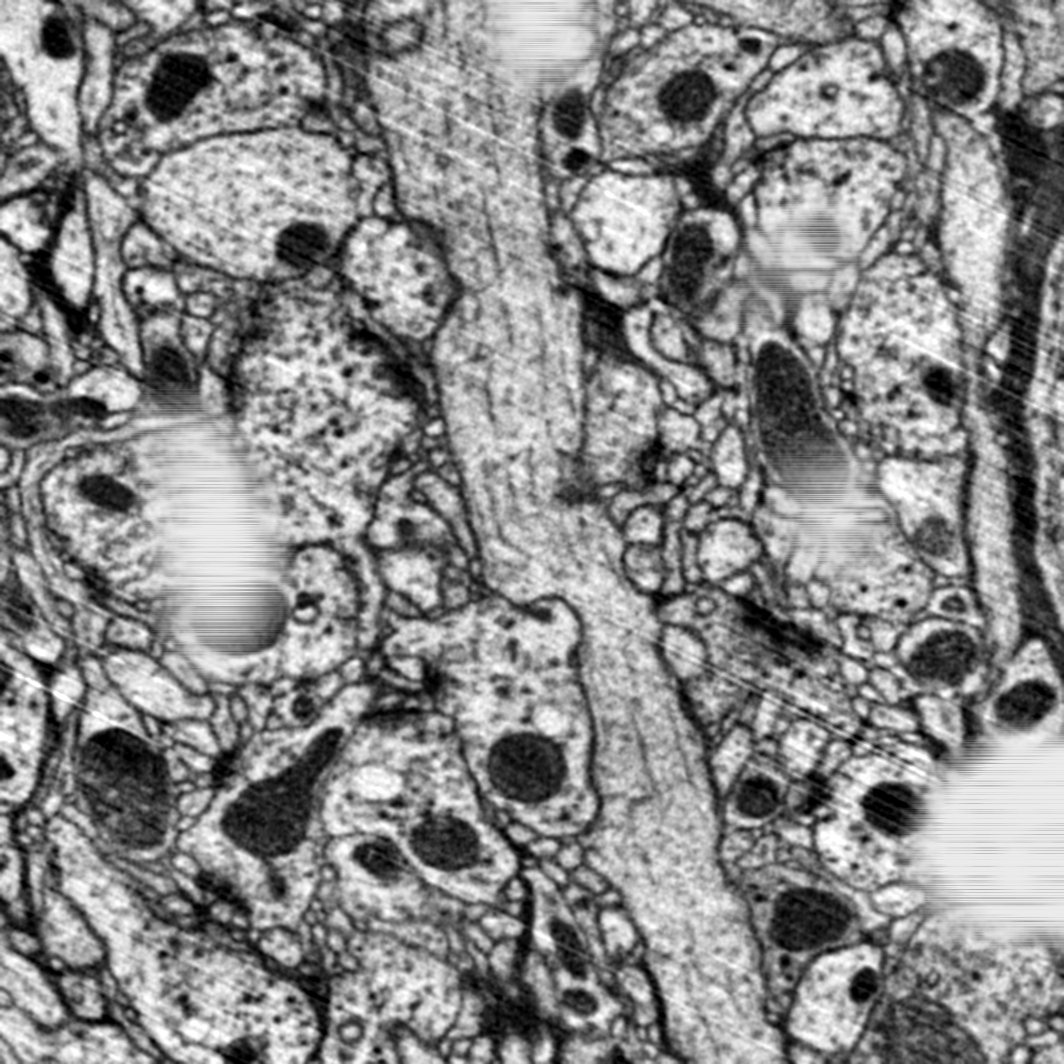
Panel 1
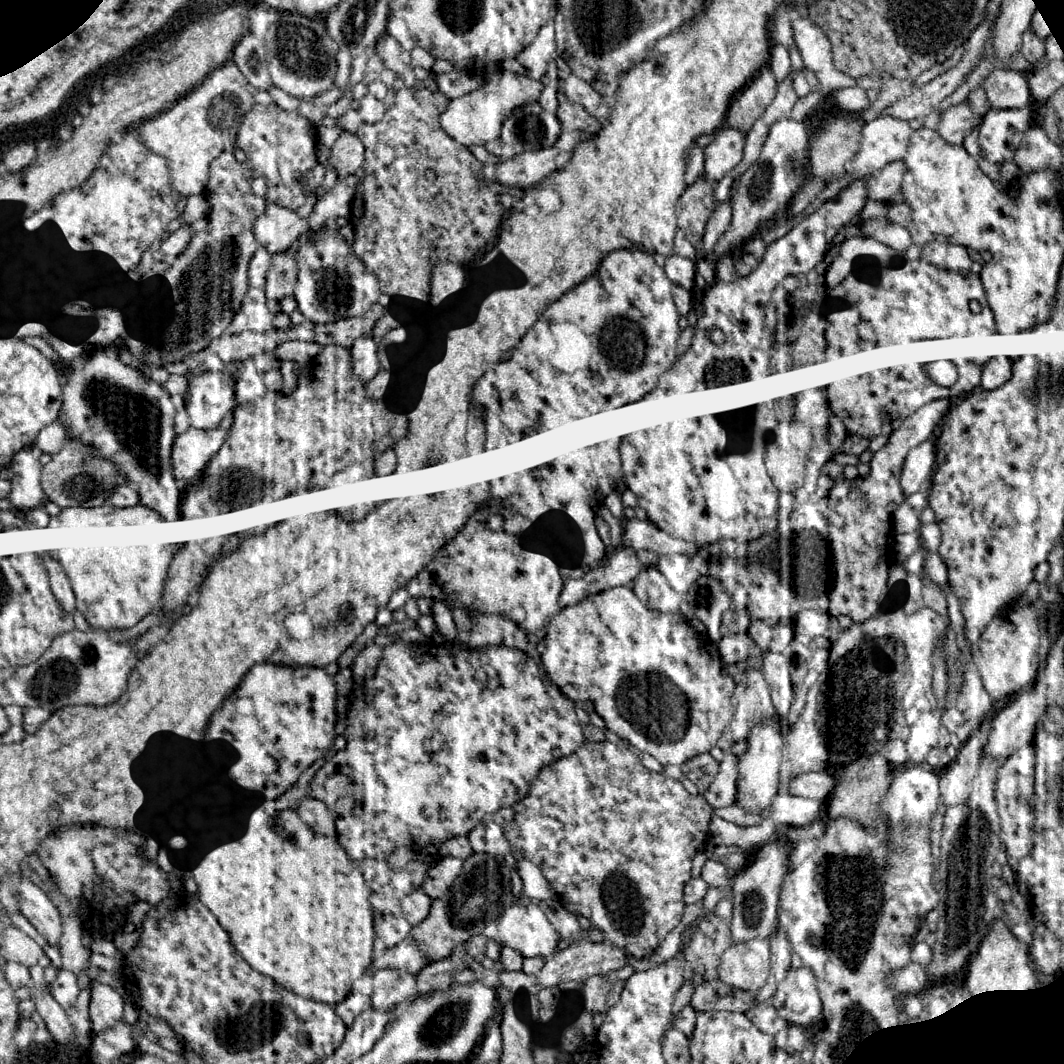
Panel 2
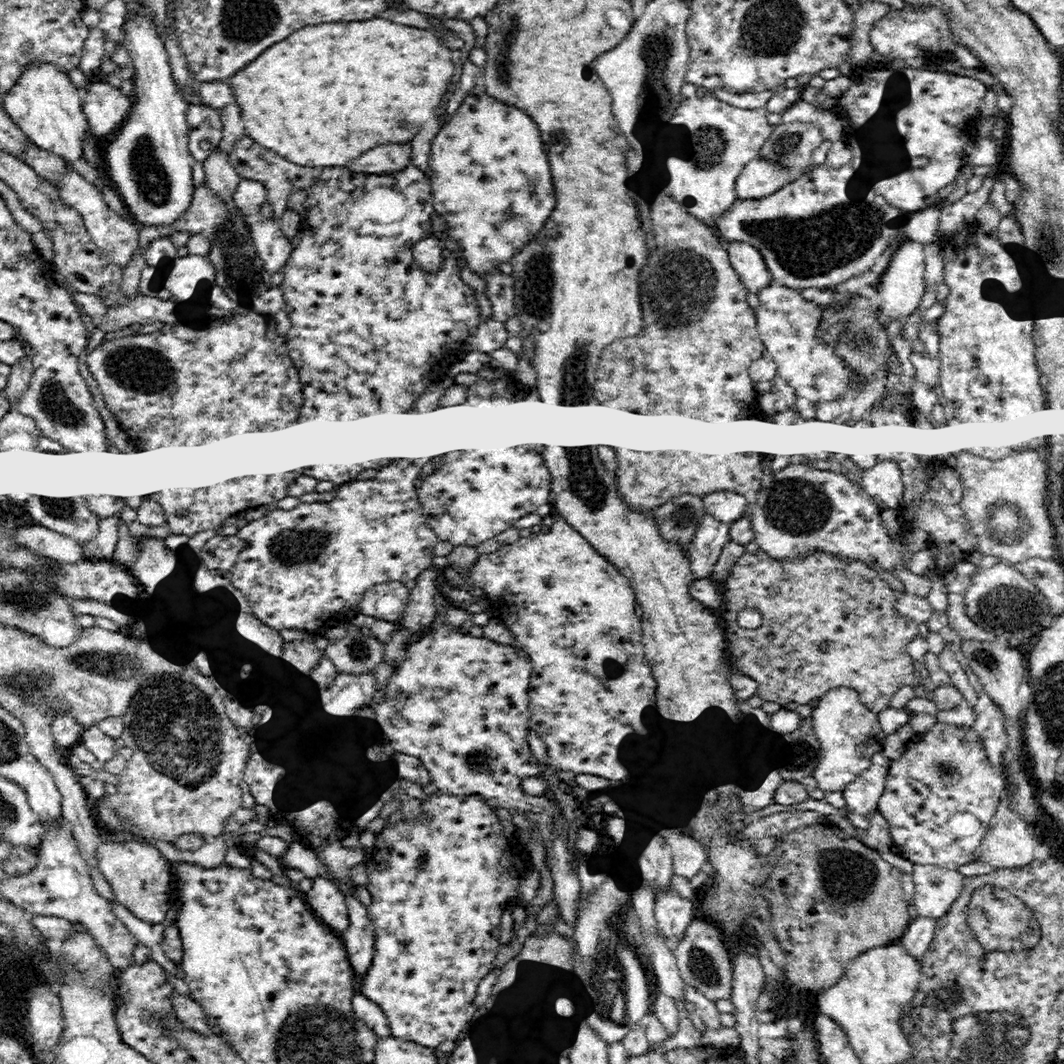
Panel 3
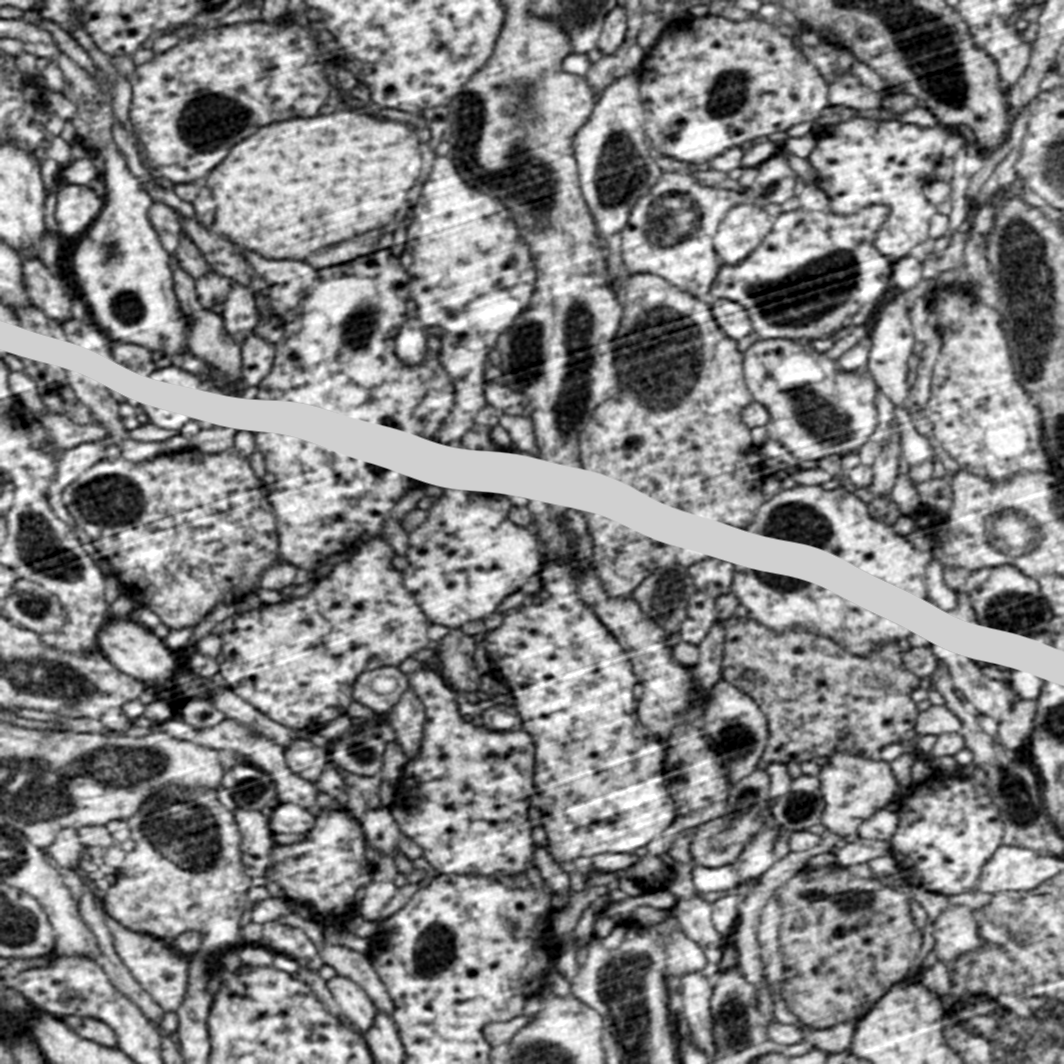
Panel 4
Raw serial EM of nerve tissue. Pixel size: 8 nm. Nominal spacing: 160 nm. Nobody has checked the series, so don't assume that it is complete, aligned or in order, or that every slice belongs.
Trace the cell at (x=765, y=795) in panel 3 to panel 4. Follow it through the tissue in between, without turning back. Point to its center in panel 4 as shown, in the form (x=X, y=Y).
(x=758, y=859)

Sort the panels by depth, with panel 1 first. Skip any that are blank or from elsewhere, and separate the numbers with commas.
1, 2, 3, 4

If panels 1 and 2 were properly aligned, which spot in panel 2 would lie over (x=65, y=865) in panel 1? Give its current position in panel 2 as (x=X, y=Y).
(x=953, y=706)

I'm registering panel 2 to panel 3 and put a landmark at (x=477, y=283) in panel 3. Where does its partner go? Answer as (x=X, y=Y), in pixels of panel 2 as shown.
(x=365, y=671)

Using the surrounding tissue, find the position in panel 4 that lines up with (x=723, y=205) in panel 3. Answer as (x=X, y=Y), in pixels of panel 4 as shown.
(x=697, y=264)

